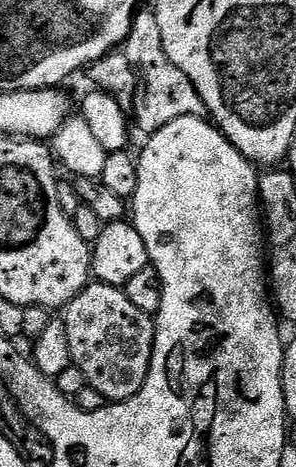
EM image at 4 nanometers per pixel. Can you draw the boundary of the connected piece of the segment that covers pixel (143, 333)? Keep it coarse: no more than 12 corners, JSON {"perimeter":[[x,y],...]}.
{"perimeter":[[93,281],[63,308],[72,366],[115,403],[143,389],[154,316]]}

